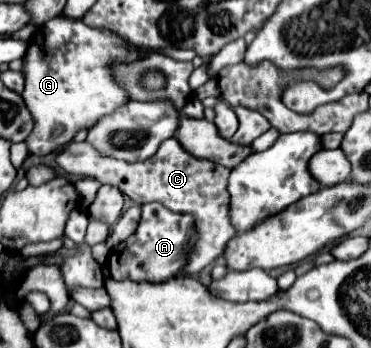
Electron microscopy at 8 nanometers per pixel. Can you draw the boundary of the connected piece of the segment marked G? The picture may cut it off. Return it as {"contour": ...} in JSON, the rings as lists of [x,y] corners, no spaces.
{"contour":[[[57,17],[37,29],[29,41],[23,67],[23,99],[35,119],[35,131],[25,143],[33,155],[59,151],[59,147],[73,139],[77,129],[89,129],[101,115],[109,115],[121,103],[129,101],[109,71],[111,63],[131,63],[143,55],[129,51],[127,45],[129,43],[123,43],[123,39],[117,39],[117,35],[109,31],[87,27],[81,19],[71,21]]]}

